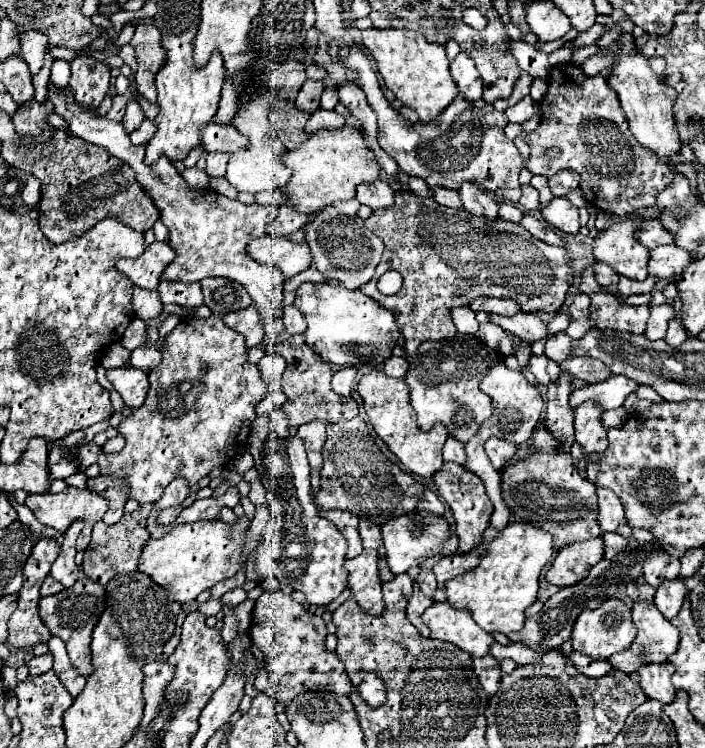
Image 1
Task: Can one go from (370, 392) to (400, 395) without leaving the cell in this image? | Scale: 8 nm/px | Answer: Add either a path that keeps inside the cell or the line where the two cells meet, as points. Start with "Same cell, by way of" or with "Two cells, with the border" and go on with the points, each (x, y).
Same cell, by way of (369, 394)

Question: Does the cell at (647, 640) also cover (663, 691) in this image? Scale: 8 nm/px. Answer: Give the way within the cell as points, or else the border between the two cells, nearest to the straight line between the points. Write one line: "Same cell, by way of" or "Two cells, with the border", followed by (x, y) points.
Two cells, with the border (638, 672), (639, 668), (642, 668), (643, 666), (649, 664), (663, 665), (669, 663)

